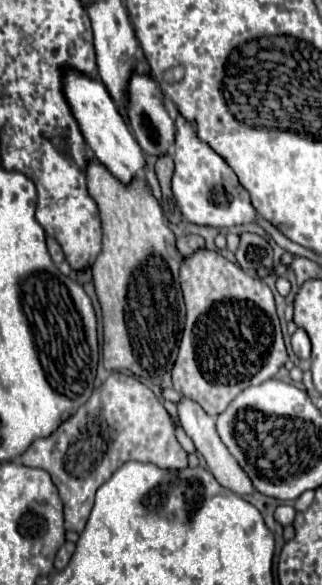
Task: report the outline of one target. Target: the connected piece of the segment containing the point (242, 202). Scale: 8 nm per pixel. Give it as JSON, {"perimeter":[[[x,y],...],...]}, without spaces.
{"perimeter":[[[176,116],[176,142],[174,142],[174,178],[172,192],[184,214],[184,218],[198,226],[232,228],[250,224],[256,218],[256,210],[250,204],[248,192],[238,184],[236,174],[230,166],[210,150],[208,144],[196,138],[196,128],[182,116]]]}

